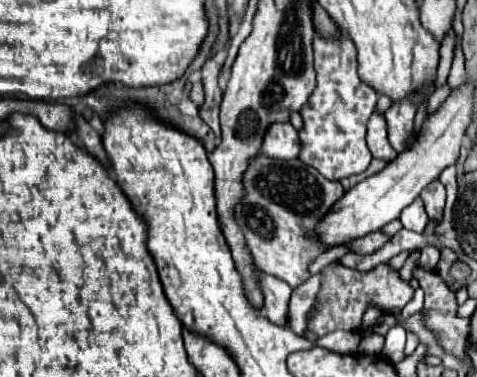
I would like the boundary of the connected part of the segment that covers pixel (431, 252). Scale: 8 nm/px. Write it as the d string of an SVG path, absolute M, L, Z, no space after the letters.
M426 247L421 251L419 266L425 270L432 270L440 259L440 251L436 247Z

